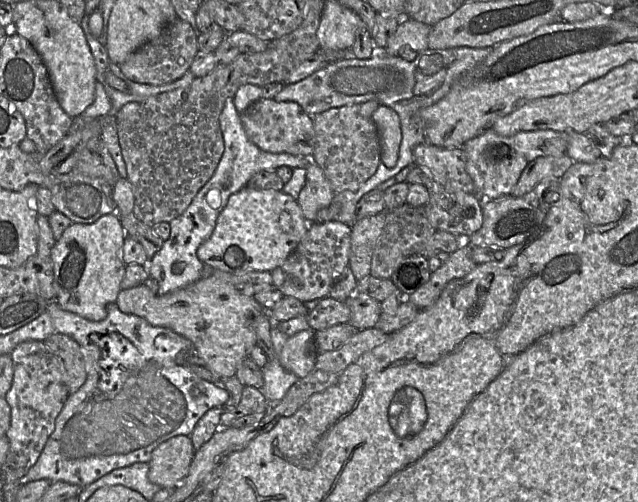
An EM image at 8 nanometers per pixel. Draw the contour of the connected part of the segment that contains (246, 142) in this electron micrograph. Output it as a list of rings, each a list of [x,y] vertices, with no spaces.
[[[228,98],[219,117],[224,140],[221,160],[210,180],[199,190],[184,212],[169,222],[169,238],[146,264],[149,278],[157,280],[159,284],[158,295],[165,295],[191,285],[205,275],[205,264],[198,259],[197,249],[212,234],[217,217],[226,206],[229,197],[246,187],[252,176],[260,171],[276,170],[282,166],[293,168],[292,177],[284,184],[283,191],[296,200],[306,183],[306,166],[312,161],[312,155],[305,157],[261,150],[248,138],[240,115],[233,99]]]

